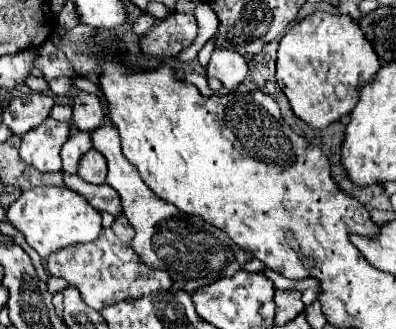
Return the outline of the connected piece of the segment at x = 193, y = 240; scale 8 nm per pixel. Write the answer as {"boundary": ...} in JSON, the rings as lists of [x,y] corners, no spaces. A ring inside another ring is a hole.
{"boundary":[[[106,122],[104,126],[92,130],[90,140],[92,148],[106,158],[106,184],[110,184],[118,192],[122,200],[122,212],[136,230],[136,236],[132,240],[134,250],[140,254],[140,258],[144,258],[144,262],[148,262],[148,266],[168,272],[176,288],[182,288],[184,292],[192,294],[202,286],[208,286],[224,276],[236,274],[244,266],[244,262],[252,260],[252,256],[248,252],[242,252],[224,232],[216,230],[214,226],[208,226],[202,218],[182,214],[176,206],[156,198],[136,174],[136,168],[124,158],[118,130],[112,124]]]}

